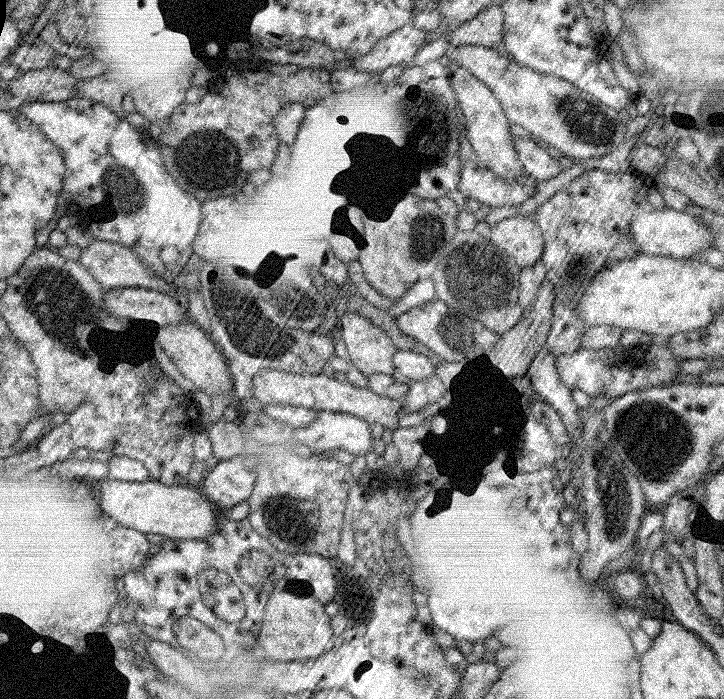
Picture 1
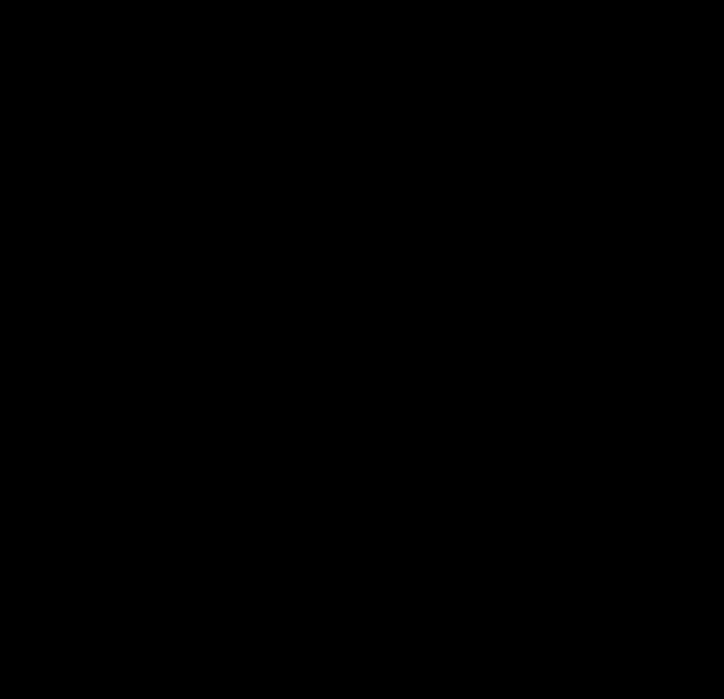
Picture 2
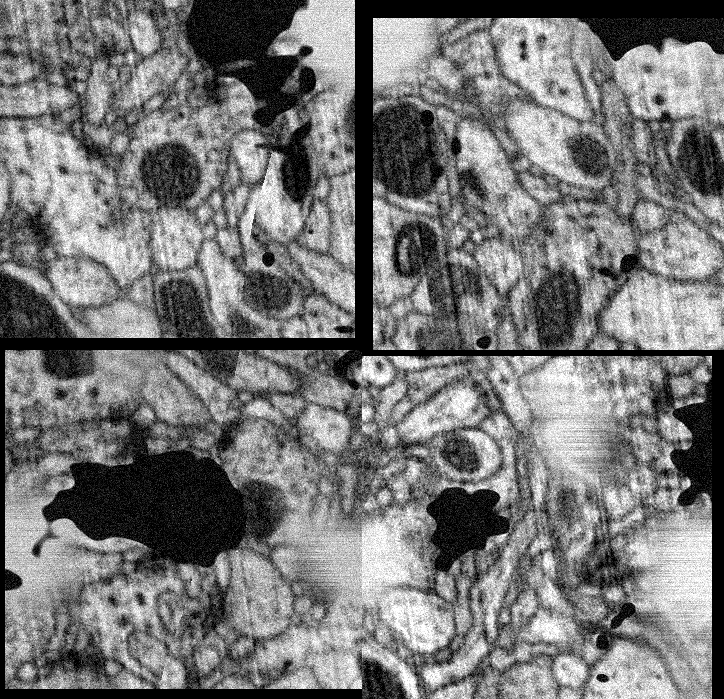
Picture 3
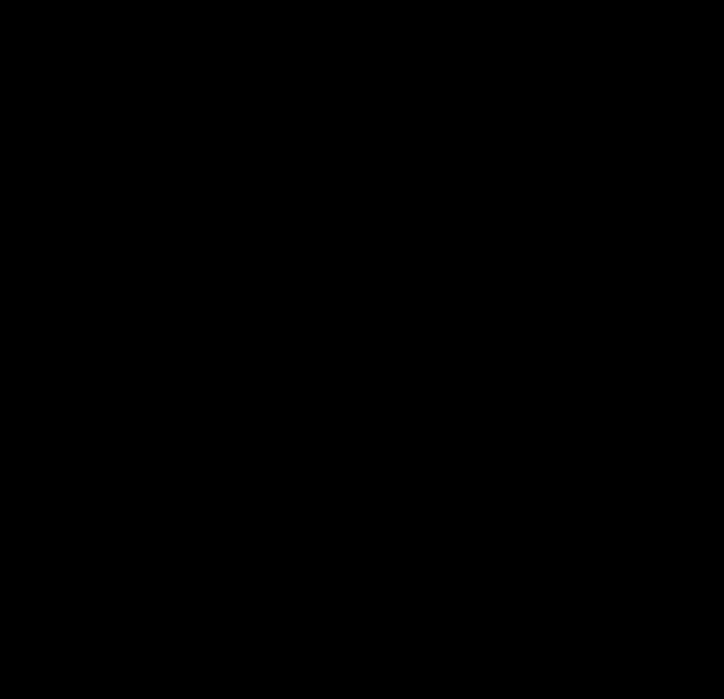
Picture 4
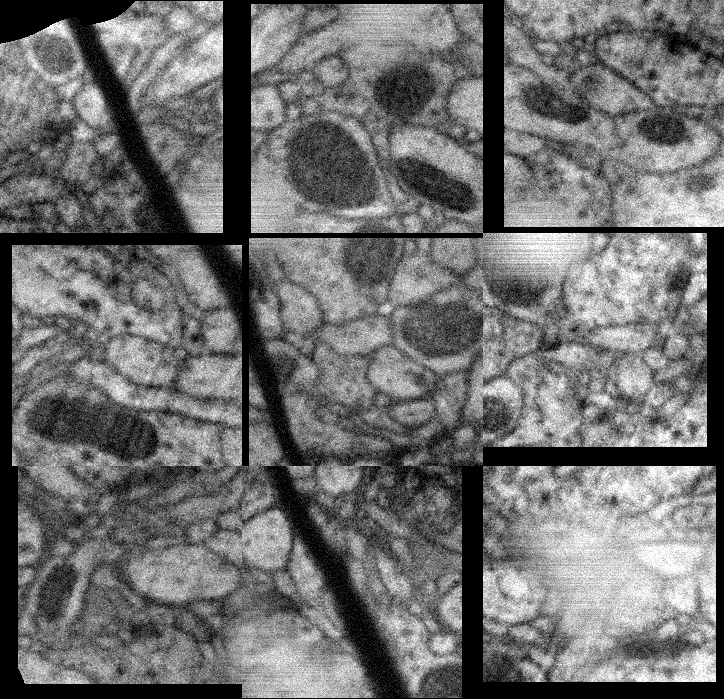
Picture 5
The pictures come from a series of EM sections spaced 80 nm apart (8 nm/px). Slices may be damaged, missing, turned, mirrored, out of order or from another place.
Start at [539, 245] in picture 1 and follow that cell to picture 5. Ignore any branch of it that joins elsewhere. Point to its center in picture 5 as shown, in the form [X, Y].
[452, 246]

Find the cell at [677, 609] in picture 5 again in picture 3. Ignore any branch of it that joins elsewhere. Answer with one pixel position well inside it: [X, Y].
[569, 670]

